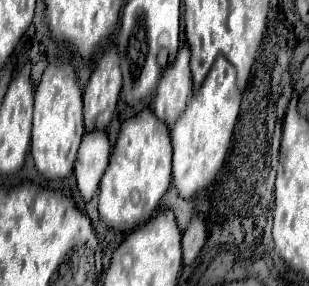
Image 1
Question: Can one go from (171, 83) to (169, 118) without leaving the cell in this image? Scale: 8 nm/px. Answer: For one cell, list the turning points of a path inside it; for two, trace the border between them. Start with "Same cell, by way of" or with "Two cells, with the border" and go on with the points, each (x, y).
Same cell, by way of (169, 100)

